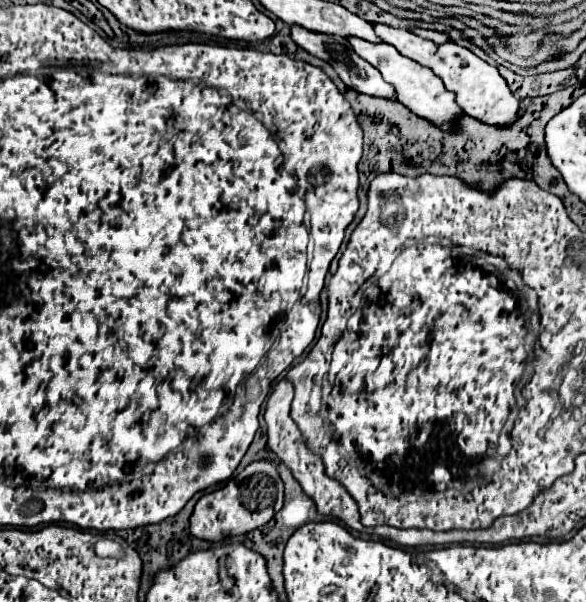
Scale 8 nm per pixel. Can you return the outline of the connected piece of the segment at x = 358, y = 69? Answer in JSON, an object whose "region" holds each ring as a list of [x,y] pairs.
{"region":[[[296,24],[290,26],[290,38],[292,38],[302,50],[306,50],[308,54],[312,54],[312,56],[322,58],[324,62],[328,62],[328,64],[338,72],[338,76],[342,78],[342,82],[344,82],[348,88],[354,88],[354,90],[358,90],[358,92],[362,92],[362,94],[370,94],[370,96],[396,98],[394,88],[384,82],[382,74],[380,74],[372,64],[368,64],[366,60],[362,60],[362,58],[352,50],[352,46],[348,44],[346,38],[338,38],[338,36],[332,36],[332,34],[314,34],[312,30],[300,28],[300,26],[296,26]]]}

